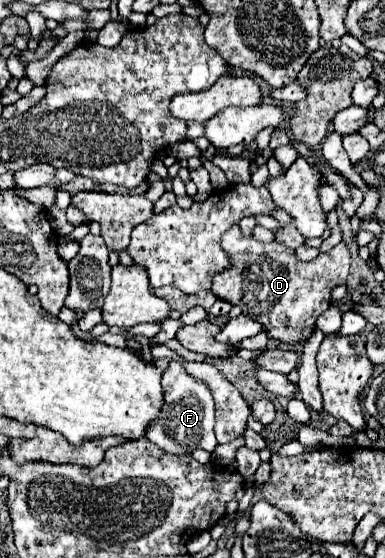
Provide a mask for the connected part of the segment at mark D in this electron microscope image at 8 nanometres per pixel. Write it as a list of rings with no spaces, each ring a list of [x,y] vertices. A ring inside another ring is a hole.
[[[234,226],[234,230],[228,230],[222,236],[222,246],[226,248],[228,254],[232,254],[232,268],[220,272],[214,278],[214,286],[212,292],[218,298],[228,300],[234,306],[240,306],[244,314],[252,316],[252,320],[256,320],[258,324],[264,326],[264,330],[280,340],[280,342],[304,342],[316,326],[316,318],[332,304],[330,292],[334,286],[338,284],[346,284],[346,276],[348,276],[348,268],[350,268],[350,250],[346,242],[338,242],[332,250],[318,254],[314,260],[298,260],[296,252],[288,246],[284,246],[282,242],[258,242],[254,238],[244,238],[240,232],[240,226]]]

